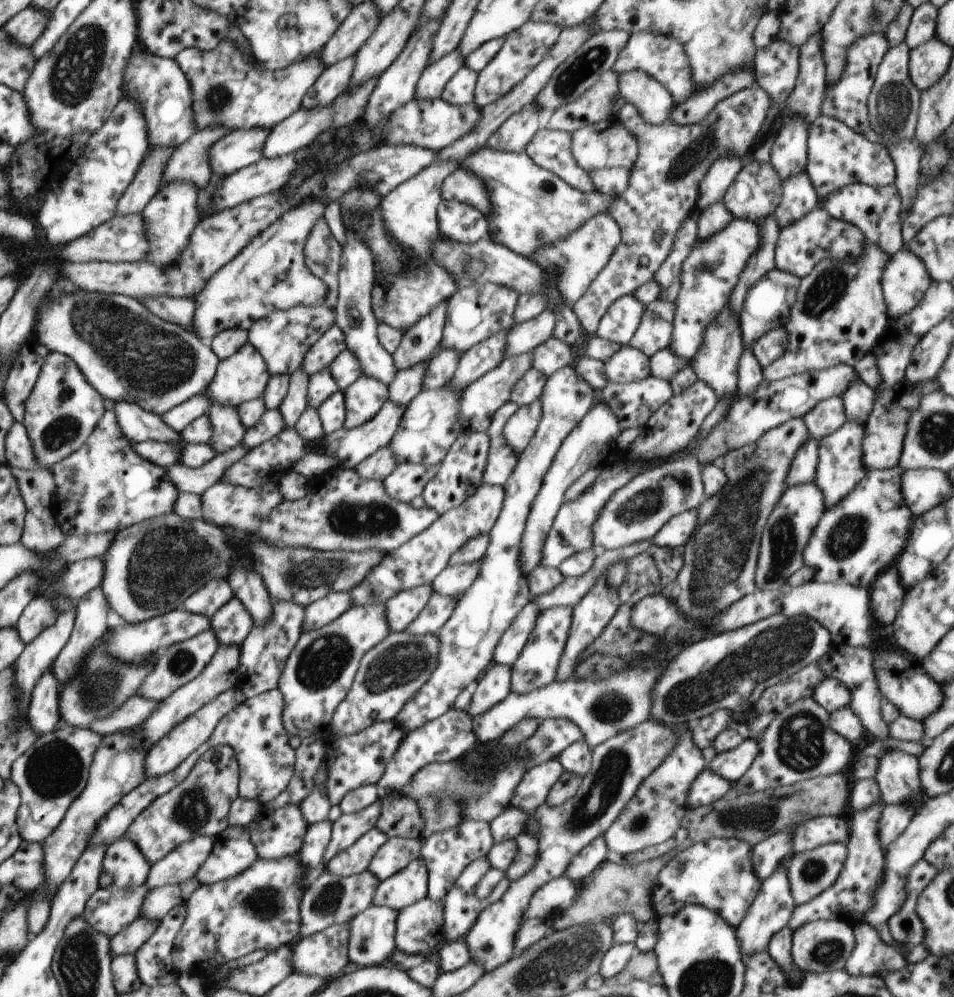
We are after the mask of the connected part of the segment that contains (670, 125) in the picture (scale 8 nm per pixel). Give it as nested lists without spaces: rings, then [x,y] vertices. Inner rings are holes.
[[[756,85],[726,97],[716,104],[707,119],[694,126],[678,126],[672,118],[650,126],[644,124],[644,118],[632,104],[618,110],[614,118],[638,140],[638,158],[630,171],[626,192],[614,197],[608,208],[607,214],[620,228],[620,244],[596,274],[588,291],[572,306],[583,330],[596,334],[602,316],[616,300],[634,293],[654,278],[654,272],[672,250],[680,222],[697,209],[702,176],[724,152],[736,152],[736,156],[744,157],[753,151],[771,105],[770,96]]]

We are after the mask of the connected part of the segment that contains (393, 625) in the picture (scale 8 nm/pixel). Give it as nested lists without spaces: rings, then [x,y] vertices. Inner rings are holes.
[[[424,584],[418,588],[404,590],[388,600],[385,606],[390,632],[404,631],[408,624],[422,612],[422,608],[426,606],[431,595],[432,586]]]

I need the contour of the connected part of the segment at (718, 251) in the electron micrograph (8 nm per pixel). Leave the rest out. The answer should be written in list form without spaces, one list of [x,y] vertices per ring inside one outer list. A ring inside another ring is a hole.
[[[733,217],[726,228],[708,236],[706,240],[696,240],[690,256],[684,260],[680,274],[680,292],[676,298],[672,338],[668,348],[672,356],[690,362],[698,352],[706,324],[710,324],[720,310],[729,302],[730,296],[746,268],[748,258],[760,246],[760,228],[753,221]]]

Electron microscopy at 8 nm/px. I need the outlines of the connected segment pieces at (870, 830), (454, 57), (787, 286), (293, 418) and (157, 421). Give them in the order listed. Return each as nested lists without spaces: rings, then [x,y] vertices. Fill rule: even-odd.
[[[878,800],[874,806],[864,808],[864,810],[856,810],[852,816],[852,826],[849,829],[850,840],[846,844],[848,848],[848,856],[844,862],[843,870],[832,887],[825,892],[816,896],[810,902],[796,905],[792,918],[787,926],[792,928],[800,928],[806,922],[814,920],[852,920],[863,923],[872,921],[874,911],[874,892],[880,886],[880,880],[884,878],[884,853],[882,844],[878,838],[878,820],[884,808],[884,800]],[[860,916],[860,917],[858,917]]]
[[[458,49],[450,55],[446,54],[442,60],[428,64],[418,80],[414,97],[418,100],[441,98],[446,84],[464,66],[464,56],[458,52]]]
[[[772,268],[766,272],[750,290],[744,300],[740,312],[740,332],[742,332],[743,348],[753,348],[754,342],[776,328],[785,327],[790,317],[792,304],[796,302],[796,294],[800,287],[801,279],[788,272]]]
[[[298,368],[294,374],[289,376],[289,388],[279,412],[284,418],[285,429],[295,428],[302,412],[306,410],[308,398],[306,398],[309,378]]]
[[[112,402],[107,406],[111,406],[114,410],[116,422],[123,430],[124,436],[132,444],[148,440],[168,442],[168,444],[178,442],[180,448],[183,448],[186,444],[181,434],[170,428],[162,417],[142,409],[138,404]]]

